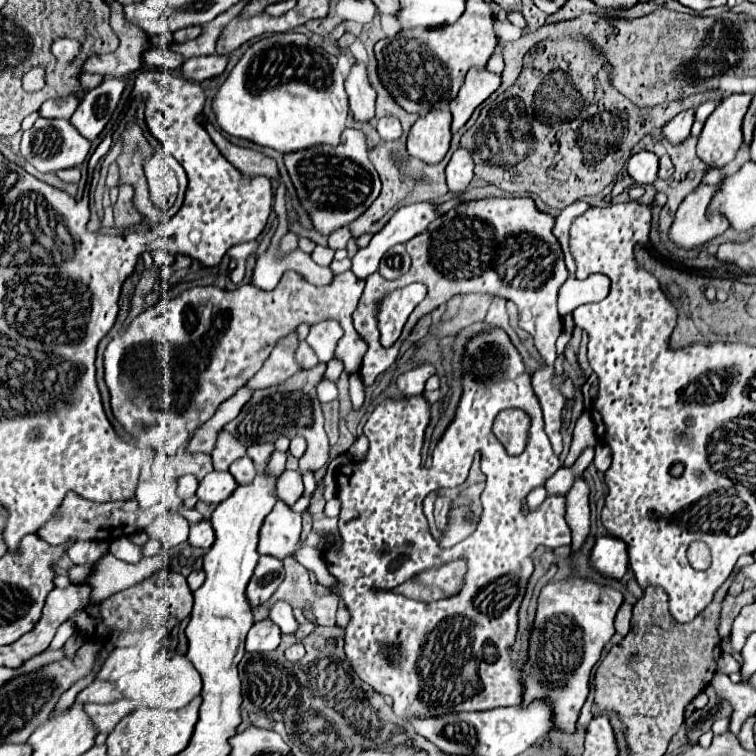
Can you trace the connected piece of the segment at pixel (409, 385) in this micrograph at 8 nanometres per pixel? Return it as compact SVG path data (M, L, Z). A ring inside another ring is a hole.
M425 363L425 365L417 365L409 371L405 371L403 375L397 377L397 387L403 395L419 395L423 393L423 385L425 381L435 375L435 365L433 363Z

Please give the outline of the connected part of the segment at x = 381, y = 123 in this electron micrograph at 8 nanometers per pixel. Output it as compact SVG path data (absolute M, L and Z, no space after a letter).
M381 117L375 121L375 129L383 141L395 141L401 137L401 125L397 117Z

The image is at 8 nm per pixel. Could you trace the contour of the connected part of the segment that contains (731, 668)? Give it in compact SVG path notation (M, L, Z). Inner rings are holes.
M723 652L721 654L721 659L719 659L717 671L719 671L719 673L725 673L725 675L731 675L731 673L741 674L741 667L733 657L729 657L728 653Z

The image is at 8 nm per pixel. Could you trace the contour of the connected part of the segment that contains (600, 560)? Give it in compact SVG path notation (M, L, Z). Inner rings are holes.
M599 537L591 551L593 567L611 579L621 579L627 573L627 545L615 537Z

